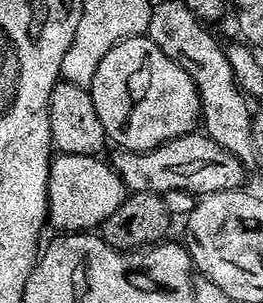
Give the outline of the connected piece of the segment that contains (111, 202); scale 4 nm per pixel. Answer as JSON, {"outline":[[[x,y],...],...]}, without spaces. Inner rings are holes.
{"outline":[[[58,153],[50,163],[48,181],[48,221],[58,231],[80,233],[94,231],[102,222],[124,203],[128,196],[125,183],[114,169],[113,164],[102,162],[98,157]]]}

